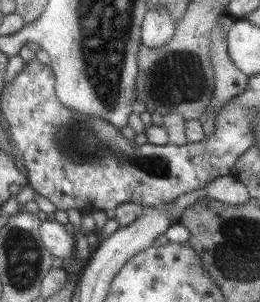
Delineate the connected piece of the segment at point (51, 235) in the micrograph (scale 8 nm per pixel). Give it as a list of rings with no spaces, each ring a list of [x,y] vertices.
[[[56,220],[39,223],[39,237],[52,257],[58,257],[65,265],[73,257],[73,235]]]

